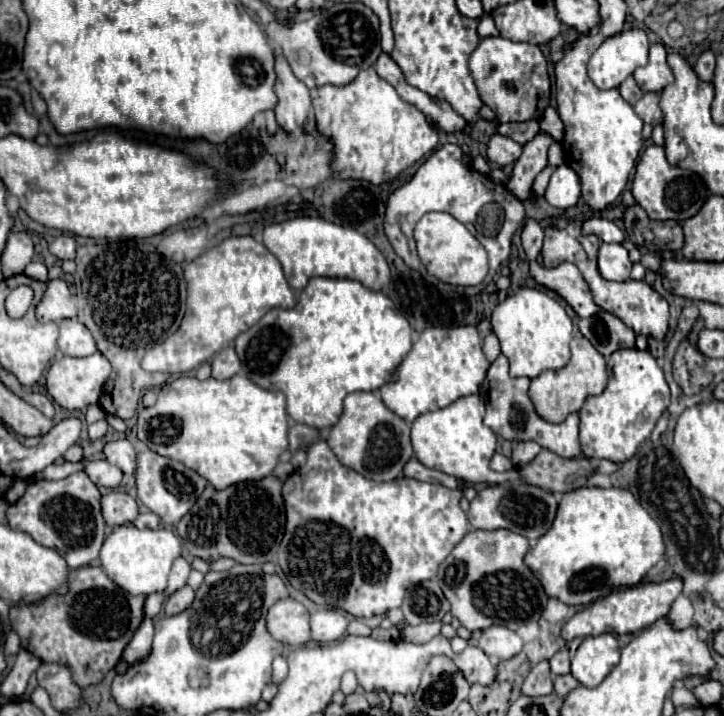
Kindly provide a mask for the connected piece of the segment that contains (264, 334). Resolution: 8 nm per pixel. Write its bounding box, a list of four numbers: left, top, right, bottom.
[237,278,411,430]

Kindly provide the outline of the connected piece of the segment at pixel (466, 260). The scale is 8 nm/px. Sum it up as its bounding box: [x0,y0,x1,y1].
[415,212,489,286]

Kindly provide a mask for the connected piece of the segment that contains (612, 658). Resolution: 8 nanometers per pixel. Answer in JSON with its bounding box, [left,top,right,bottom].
[571,634,619,686]

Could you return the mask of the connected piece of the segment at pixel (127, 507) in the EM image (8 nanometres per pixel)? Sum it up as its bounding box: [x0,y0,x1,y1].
[101,492,137,526]

